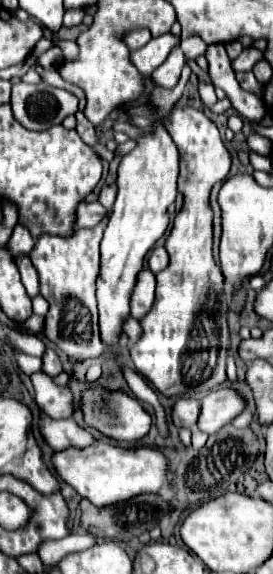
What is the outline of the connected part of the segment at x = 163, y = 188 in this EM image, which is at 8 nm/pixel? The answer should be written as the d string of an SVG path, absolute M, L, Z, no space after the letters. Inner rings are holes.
M156 123L156 133L144 131L134 151L122 157L118 169L118 197L112 207L110 223L100 245L100 273L96 279L96 297L100 313L100 339L112 351L122 335L122 325L130 315L130 295L138 273L144 267L146 253L168 229L168 205L176 201L178 149L168 131Z

